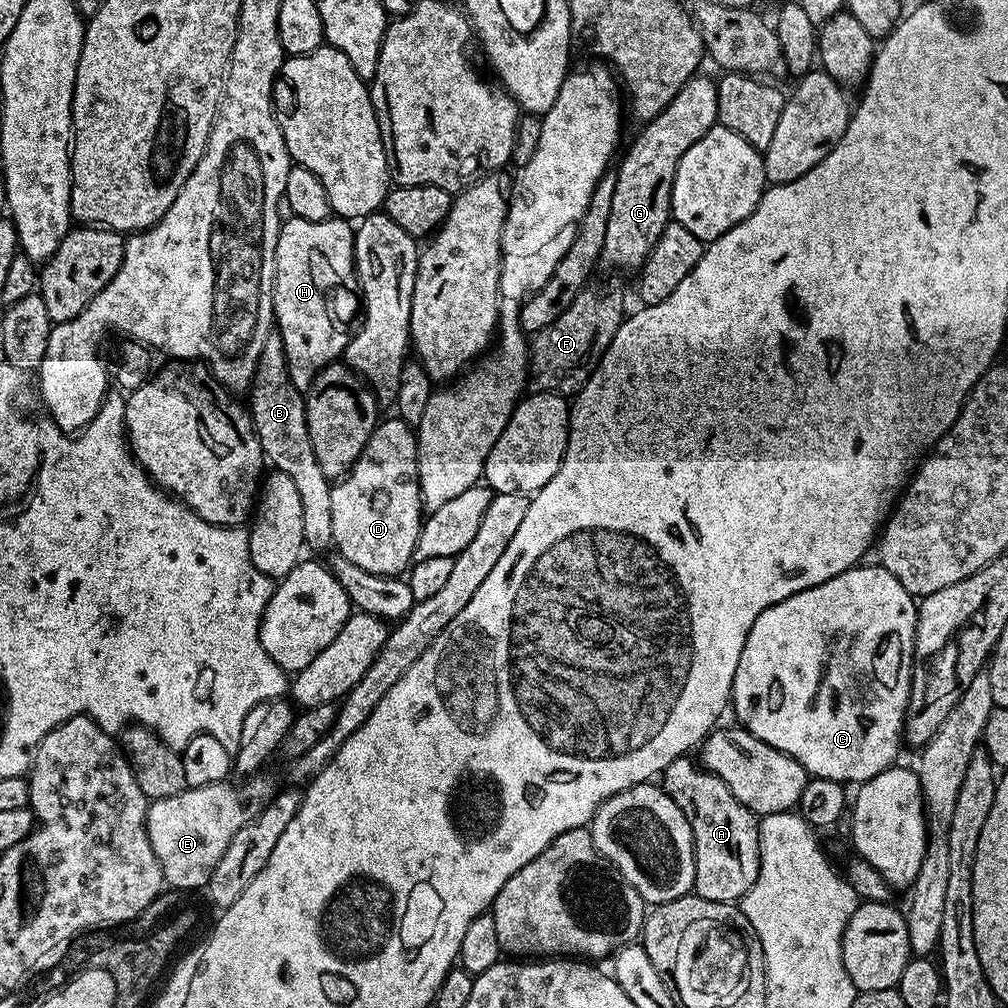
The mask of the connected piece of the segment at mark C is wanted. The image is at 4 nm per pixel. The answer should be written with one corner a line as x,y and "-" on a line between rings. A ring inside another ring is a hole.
857,566
822,582
818,586
810,586
758,614
754,626
750,626
750,634
744,643
744,649
738,662
738,670
734,674
734,685
737,689
744,688
747,684
760,684
764,696
768,700
780,700
780,708
784,713
781,716
772,716
769,720
763,720
756,716
750,723
750,731
759,740
766,742
771,748
785,752
788,756
795,756
806,769
809,777
829,777
834,782
848,786
865,784
872,776
882,774
897,763
895,758
902,748
902,737
906,717
908,716
908,699
912,693
912,651
916,648
916,621
918,619
918,604
911,594
904,589
902,582
890,574
890,570
879,566
864,568

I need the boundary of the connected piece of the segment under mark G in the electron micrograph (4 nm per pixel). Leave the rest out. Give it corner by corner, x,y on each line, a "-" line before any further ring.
697,74
636,136
620,169
614,173
614,202
610,202
610,222
606,222
606,242
600,259
603,267
635,273
650,258
650,250
662,238
662,230
672,220
672,187
682,154
717,127
717,81

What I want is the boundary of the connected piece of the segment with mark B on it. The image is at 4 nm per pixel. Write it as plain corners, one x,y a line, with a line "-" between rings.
275,330
268,333
266,346
262,346
262,354
250,385
251,396
250,415
256,428
256,437
264,451
264,459
273,469
285,473
298,490
299,501
302,502
305,545
316,552
327,553
333,547
334,538
334,526
330,526
330,517
334,515
334,505
330,503
332,484
326,474
322,474
318,458
314,458
314,446
310,442
306,422
306,396
296,389
294,382
290,382
286,350
280,333

